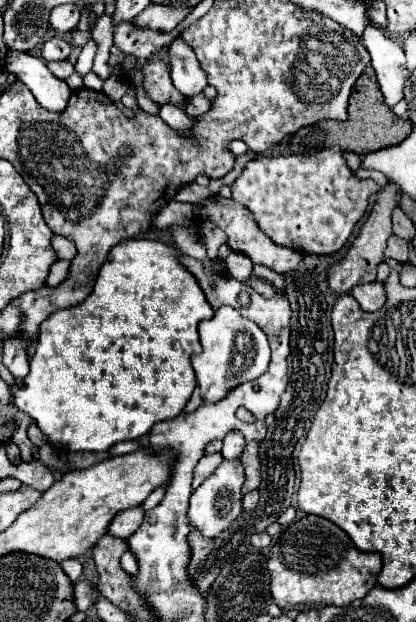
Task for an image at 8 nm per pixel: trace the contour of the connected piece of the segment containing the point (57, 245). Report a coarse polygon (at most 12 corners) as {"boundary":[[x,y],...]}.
{"boundary":[[56,235],[52,247],[58,259],[76,255],[74,243]]}

